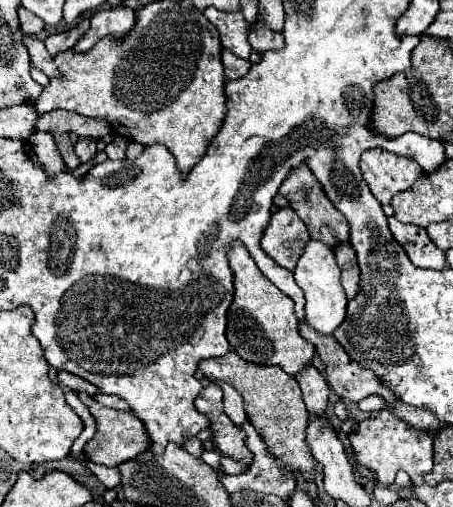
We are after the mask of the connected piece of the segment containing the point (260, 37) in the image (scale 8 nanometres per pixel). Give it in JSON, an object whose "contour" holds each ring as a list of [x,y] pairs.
{"contour":[[[260,20],[256,22],[254,30],[248,34],[248,42],[252,44],[254,52],[266,52],[266,50],[282,50],[284,48],[284,36],[280,32],[268,30]]]}

